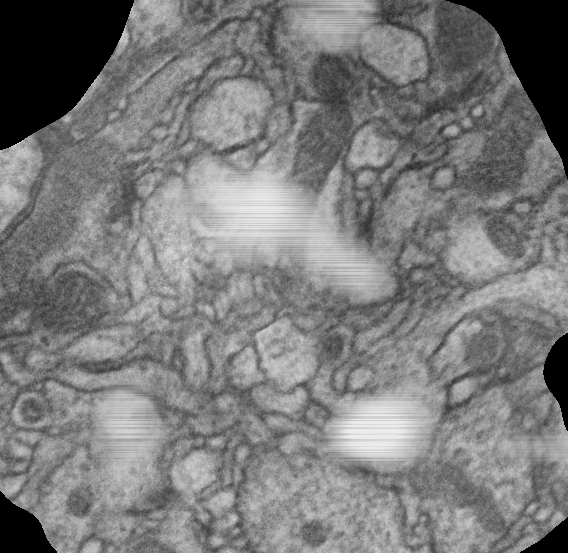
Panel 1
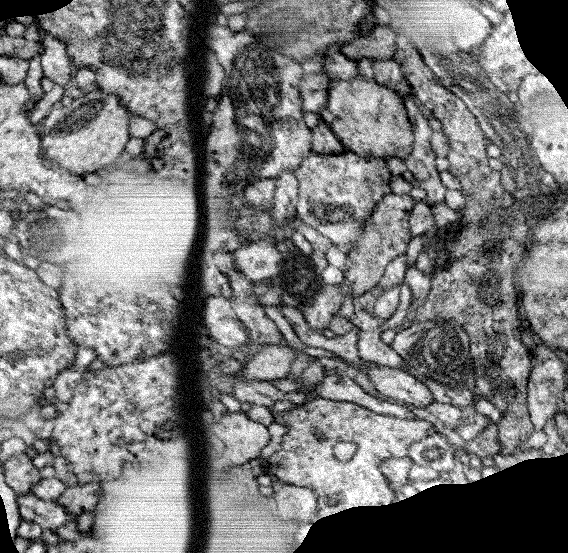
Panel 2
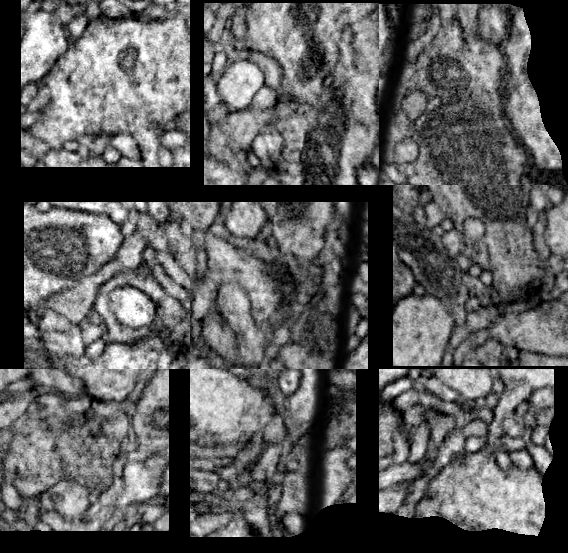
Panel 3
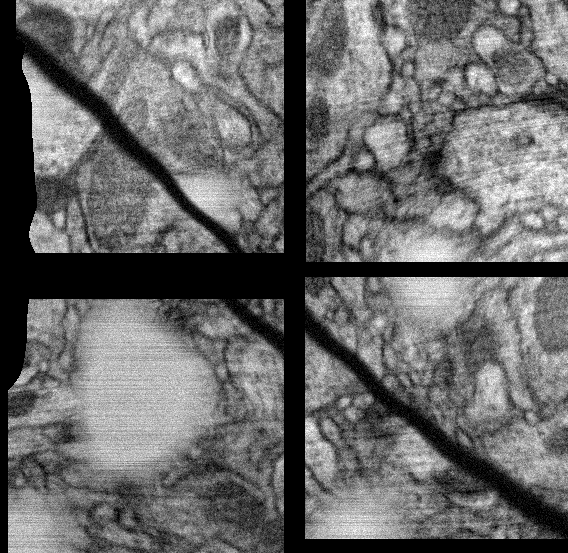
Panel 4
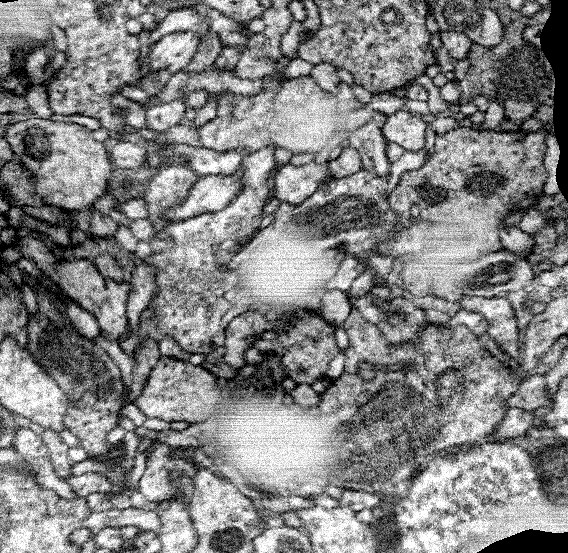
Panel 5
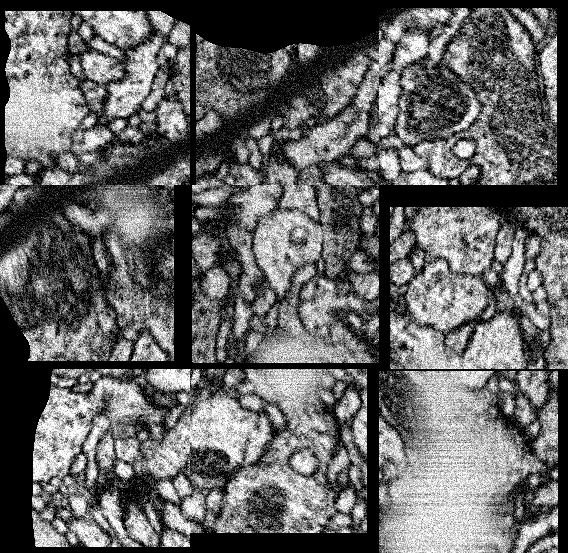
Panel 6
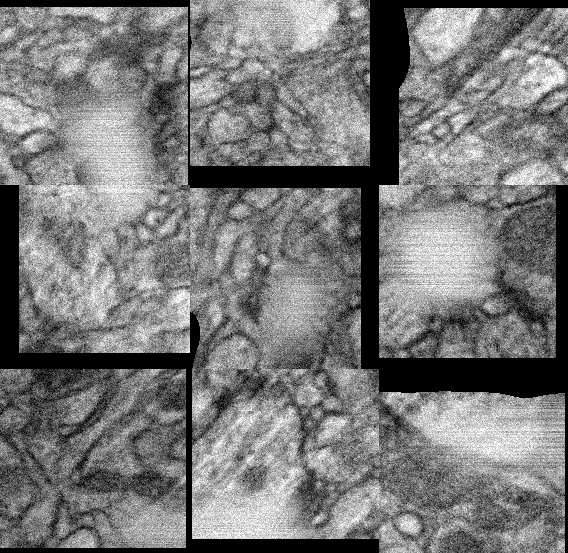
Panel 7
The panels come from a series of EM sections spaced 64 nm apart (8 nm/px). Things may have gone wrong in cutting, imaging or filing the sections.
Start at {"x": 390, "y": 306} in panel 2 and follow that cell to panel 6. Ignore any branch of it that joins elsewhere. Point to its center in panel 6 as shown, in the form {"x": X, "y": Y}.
{"x": 410, "y": 162}

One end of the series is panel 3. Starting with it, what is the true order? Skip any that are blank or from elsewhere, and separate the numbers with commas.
3, 5, 4, 7, 6, 1, 2

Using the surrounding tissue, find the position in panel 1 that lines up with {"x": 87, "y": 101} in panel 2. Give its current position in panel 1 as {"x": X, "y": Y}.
{"x": 508, "y": 226}

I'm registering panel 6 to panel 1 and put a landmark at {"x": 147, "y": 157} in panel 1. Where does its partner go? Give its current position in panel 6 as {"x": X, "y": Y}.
{"x": 526, "y": 251}

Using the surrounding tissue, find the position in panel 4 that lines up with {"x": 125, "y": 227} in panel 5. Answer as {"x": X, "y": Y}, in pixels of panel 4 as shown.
{"x": 364, "y": 413}

